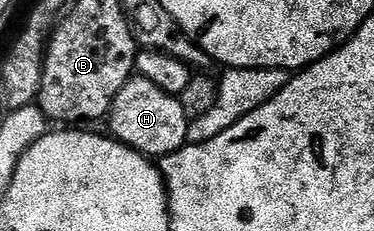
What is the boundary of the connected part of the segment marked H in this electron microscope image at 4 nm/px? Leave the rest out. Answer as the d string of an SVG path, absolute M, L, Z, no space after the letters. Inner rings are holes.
M138 74L119 89L107 116L112 138L146 157L164 157L186 146L190 142L190 122L178 96L163 93L159 85Z

